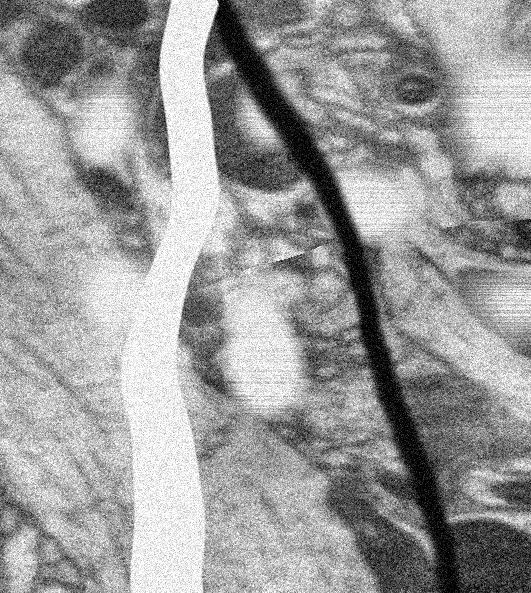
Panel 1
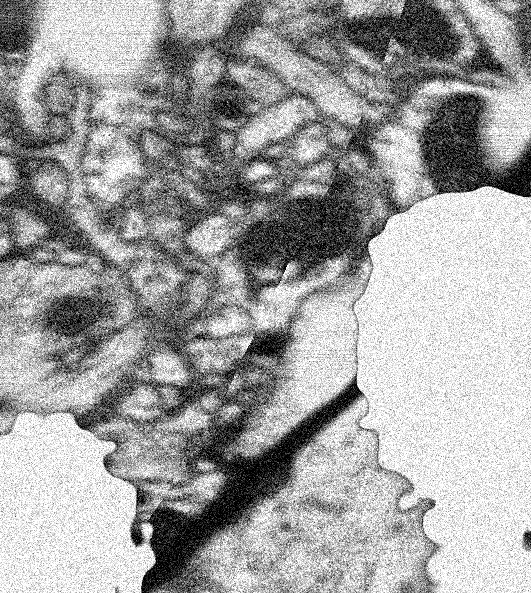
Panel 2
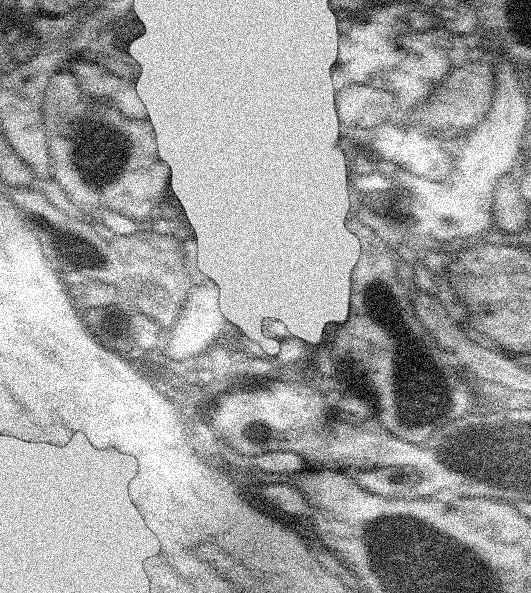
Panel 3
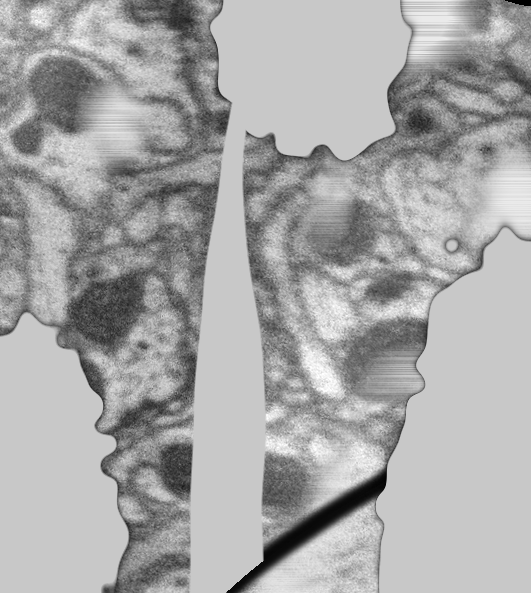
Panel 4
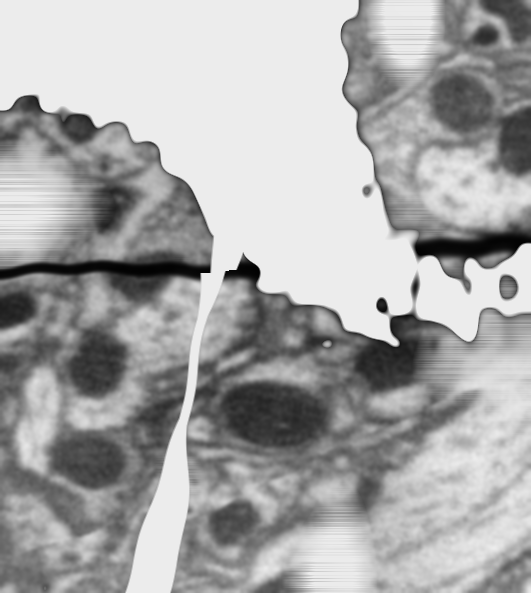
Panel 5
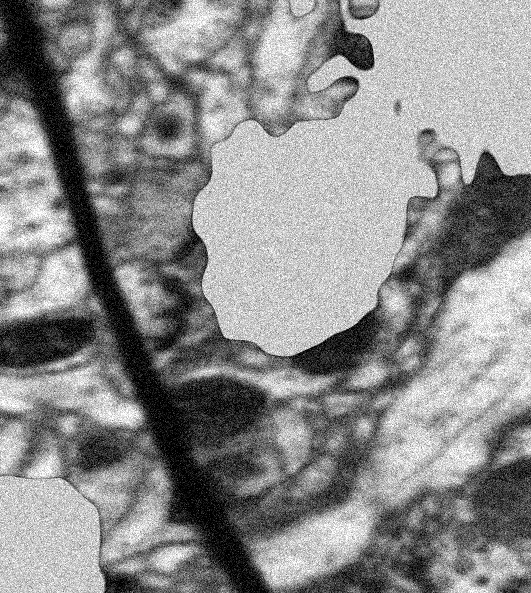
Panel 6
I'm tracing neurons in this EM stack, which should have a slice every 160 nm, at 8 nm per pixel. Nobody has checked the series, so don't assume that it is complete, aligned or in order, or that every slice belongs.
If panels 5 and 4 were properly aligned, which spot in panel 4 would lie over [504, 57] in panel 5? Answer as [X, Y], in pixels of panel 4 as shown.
[468, 76]

